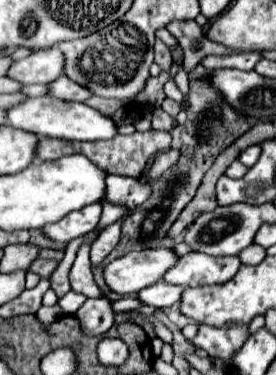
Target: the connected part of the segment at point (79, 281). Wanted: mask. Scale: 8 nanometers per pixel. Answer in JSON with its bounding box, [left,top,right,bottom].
[69,242,103,298]

